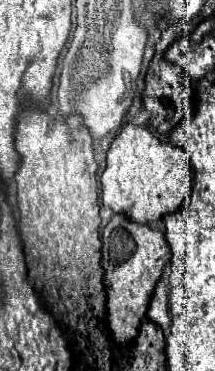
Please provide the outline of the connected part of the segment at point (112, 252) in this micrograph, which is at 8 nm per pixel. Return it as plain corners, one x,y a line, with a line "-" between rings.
114,215
104,229
100,265
104,269
106,321
114,341
120,345
128,345
138,335
138,327
166,263
168,245
164,241
164,233
142,223
132,223
126,215

